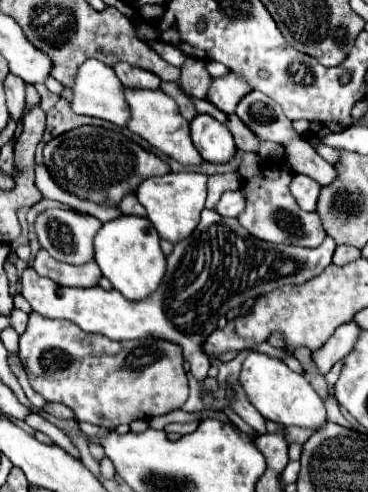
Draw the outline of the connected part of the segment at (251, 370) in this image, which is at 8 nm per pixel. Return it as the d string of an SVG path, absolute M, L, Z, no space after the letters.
M250 351L240 373L240 381L250 403L260 411L264 419L270 419L284 427L298 425L310 431L320 431L326 425L324 401L314 391L314 387L304 379L304 375L294 373L286 363L270 359L258 351Z

